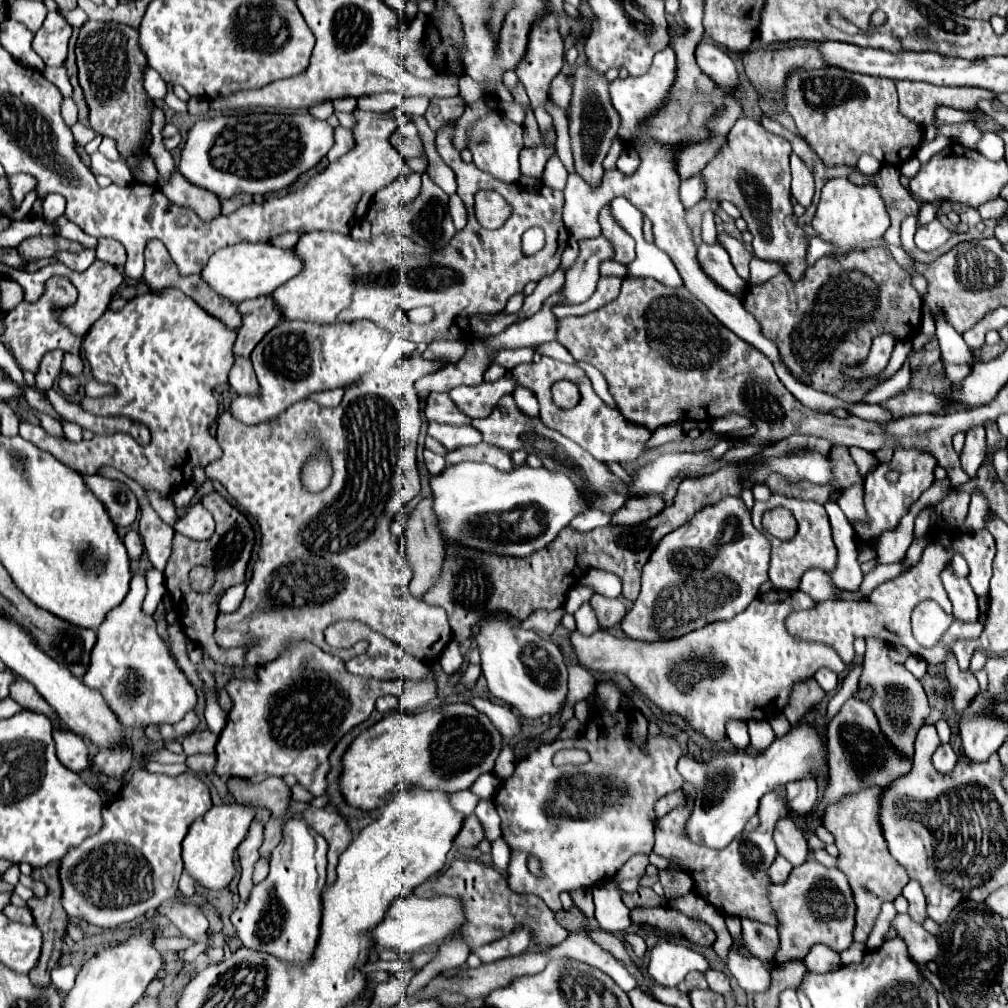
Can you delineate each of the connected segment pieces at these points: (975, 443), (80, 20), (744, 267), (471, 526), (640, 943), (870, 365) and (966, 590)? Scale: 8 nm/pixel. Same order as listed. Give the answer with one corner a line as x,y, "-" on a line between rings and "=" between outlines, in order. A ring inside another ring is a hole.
974,426
966,432
966,444
960,454
962,468
970,478
976,478
976,470
982,466
986,456
986,434
984,426
=
74,8
72,12
64,12
62,16
64,16
66,22
68,22
70,26
74,26
74,28
80,28
80,26
88,20
88,16
84,16
84,12
82,12
80,8
=
724,234
724,236
720,236
720,240
722,240
724,248
728,248
728,254
730,254
730,258
732,258
732,264
734,264
738,276
740,276
742,280
748,280
748,264
750,264
750,260
752,260
752,254
744,248
744,244
742,244
740,240
736,240
736,238
732,238
732,236
726,236
726,234
=
462,462
444,468
440,476
434,476
430,480
430,486
444,540
460,540
462,544
468,544
472,548
488,552
492,550
506,556
528,556
534,550
548,546
572,518
590,510
588,496
582,494
566,474
546,468
514,468
510,472
500,472
490,464
=
638,931
636,933
625,933
627,935
624,935
624,939
626,942
629,942
631,945
634,955
636,956
637,959
642,959
643,956
646,953
647,946
644,943
644,939
640,934
643,934
641,931
-
632,934
637,934
637,935
632,935
=
884,332
880,336
876,336
872,340
872,346
868,358
862,364
854,364
854,366
846,366
844,368
844,376
848,380
866,380
872,376
878,376
890,362
892,356
892,348
896,344
896,338
892,332
=
948,564
942,572
942,584
944,590
948,592
948,598
954,606
956,618
964,620
964,622
972,622
978,620
978,604
976,604
976,594
972,592
972,586
968,582
968,578
960,578
954,574
952,566

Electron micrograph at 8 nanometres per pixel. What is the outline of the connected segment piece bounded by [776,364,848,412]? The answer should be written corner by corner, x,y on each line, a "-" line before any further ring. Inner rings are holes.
776,364
776,374
780,378
780,382
788,388
788,392
798,400
802,402
804,406
816,410
816,412
828,412
832,408
838,408
838,406
848,406
846,402
842,402
840,398
836,396
830,396
826,392
818,392
810,386
804,386
796,380
792,380
792,376
788,376
788,370
786,368
780,368
780,364

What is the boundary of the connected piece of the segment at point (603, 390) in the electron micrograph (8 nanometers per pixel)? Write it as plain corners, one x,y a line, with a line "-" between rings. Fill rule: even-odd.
577,362
577,365
584,370
598,396
600,396
600,398
611,408
618,409
615,400
609,392
604,376
596,368
588,363

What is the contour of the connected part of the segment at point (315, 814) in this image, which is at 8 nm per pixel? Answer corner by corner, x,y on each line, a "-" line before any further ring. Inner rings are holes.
306,808
302,814
302,820
312,826
318,834
322,834
326,838
326,842
330,844
328,850
328,886
336,880
336,864
338,864
338,856
348,848
348,844
352,842
352,830
346,824
346,820
334,812
334,810
326,810
326,808

